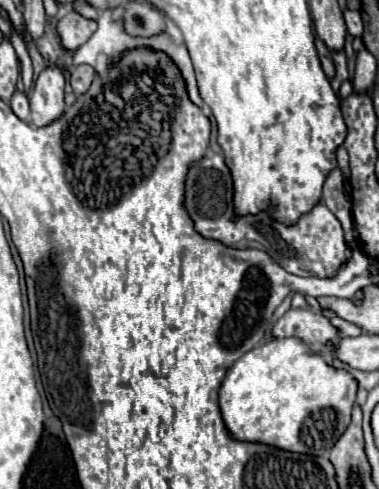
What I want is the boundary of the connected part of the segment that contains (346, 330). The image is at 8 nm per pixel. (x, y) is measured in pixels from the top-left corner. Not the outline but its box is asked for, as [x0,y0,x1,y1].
[322,310,362,338]

